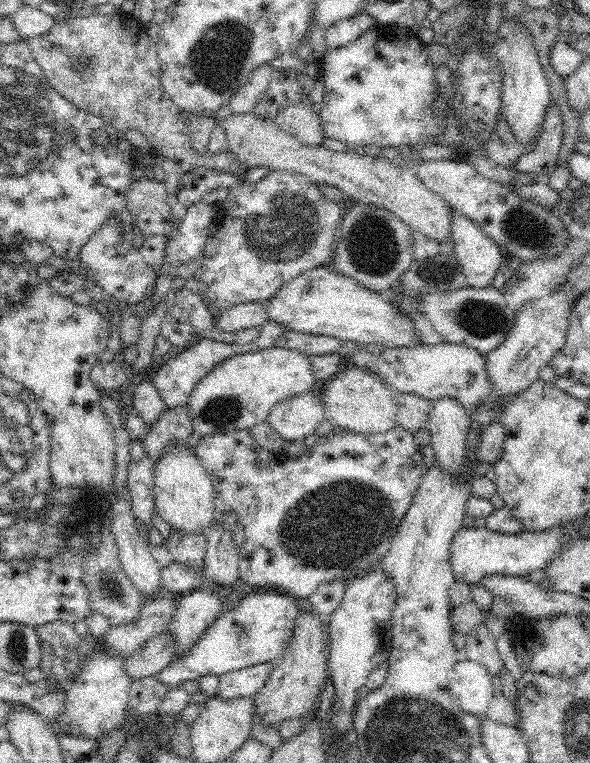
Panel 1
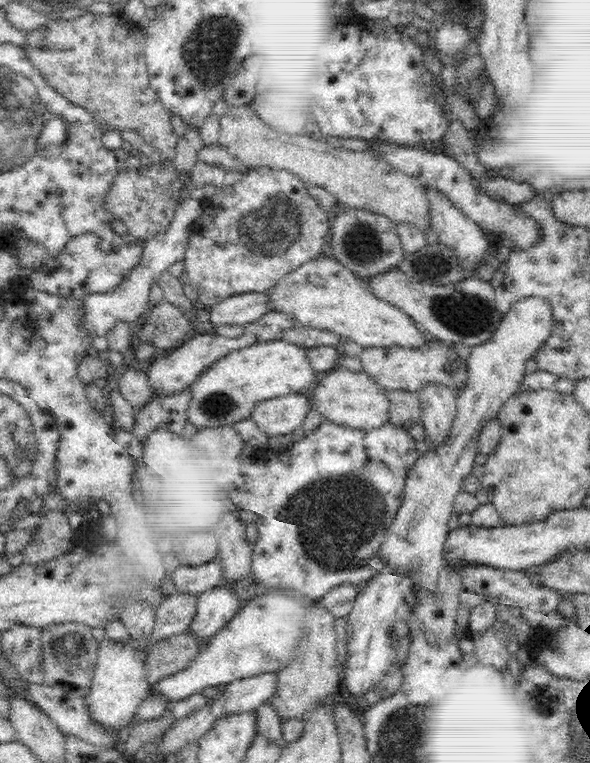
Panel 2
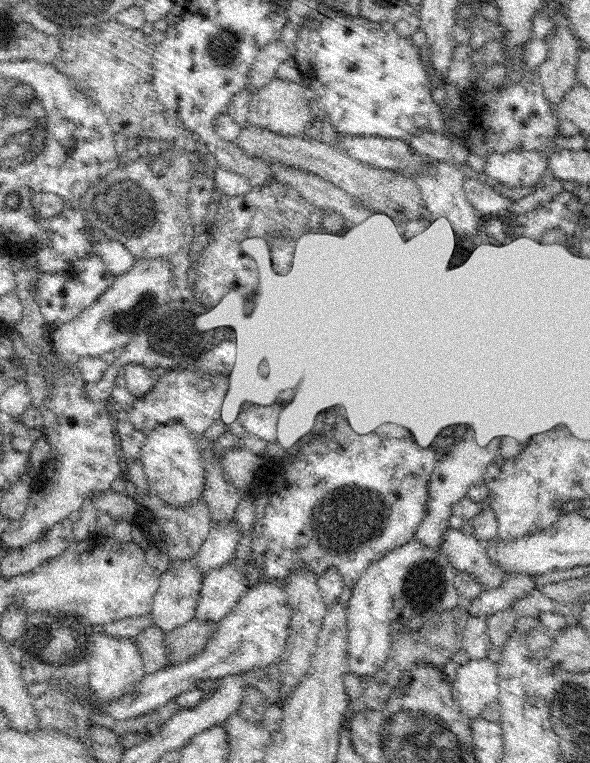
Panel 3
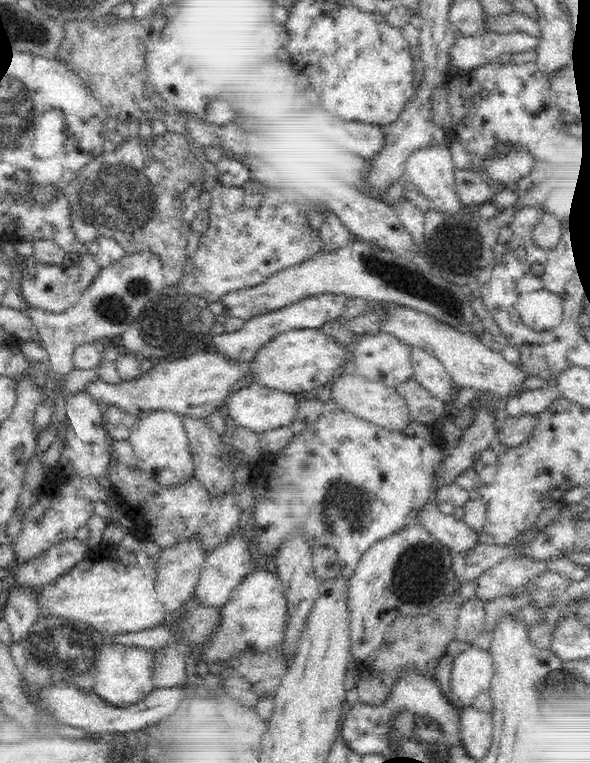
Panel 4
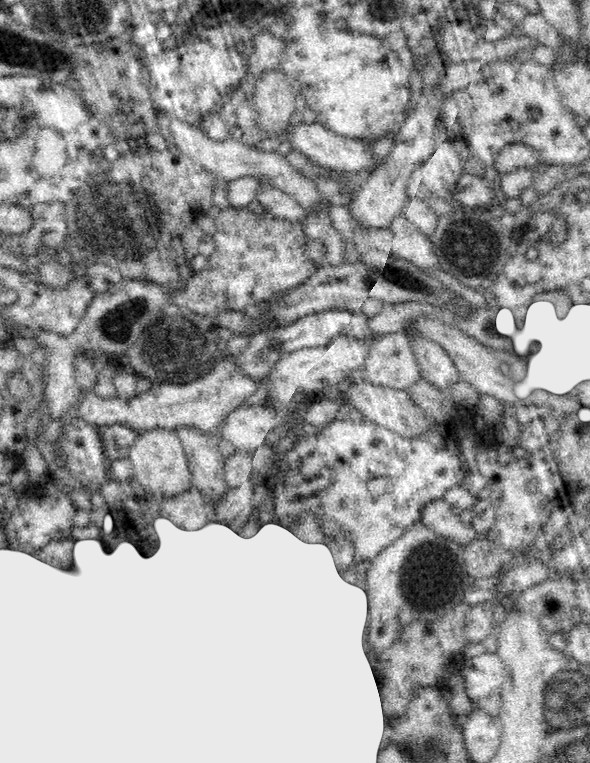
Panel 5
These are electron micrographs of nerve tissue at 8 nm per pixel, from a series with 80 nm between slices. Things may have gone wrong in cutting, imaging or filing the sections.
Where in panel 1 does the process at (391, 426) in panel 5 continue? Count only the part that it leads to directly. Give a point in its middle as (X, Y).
(357, 401)

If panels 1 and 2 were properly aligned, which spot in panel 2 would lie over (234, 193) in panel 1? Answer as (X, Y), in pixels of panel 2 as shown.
(223, 188)

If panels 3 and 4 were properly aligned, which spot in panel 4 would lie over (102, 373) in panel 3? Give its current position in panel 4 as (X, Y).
(96, 362)

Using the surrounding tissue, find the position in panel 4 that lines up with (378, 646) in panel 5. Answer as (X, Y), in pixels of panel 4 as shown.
(368, 644)

